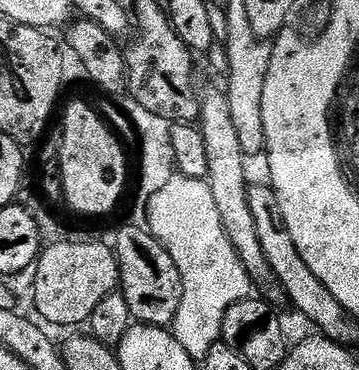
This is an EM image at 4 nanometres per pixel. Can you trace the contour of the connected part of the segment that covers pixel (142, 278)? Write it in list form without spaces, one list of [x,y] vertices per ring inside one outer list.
[[[127,224],[113,239],[115,257],[119,263],[119,283],[125,302],[129,302],[132,317],[140,324],[154,324],[167,328],[175,320],[177,306],[181,306],[183,283],[171,255],[157,242],[146,227]]]

